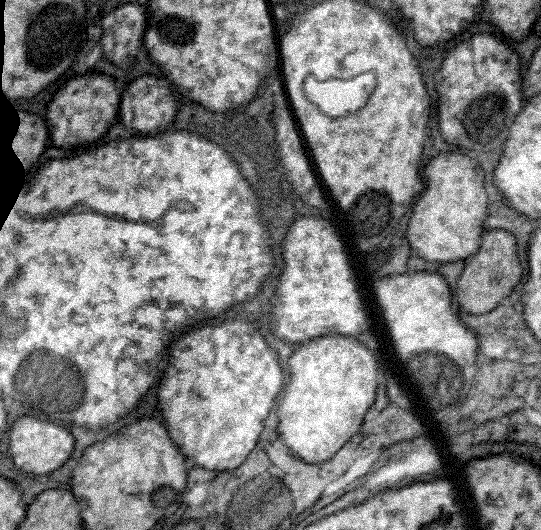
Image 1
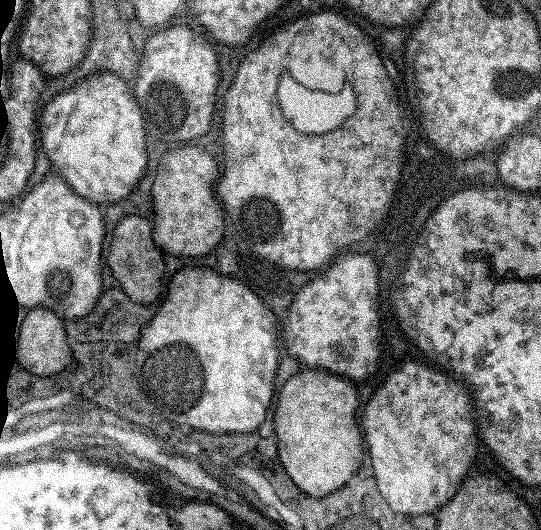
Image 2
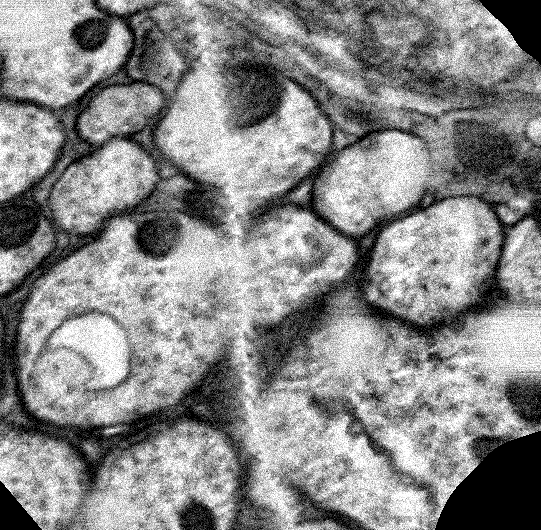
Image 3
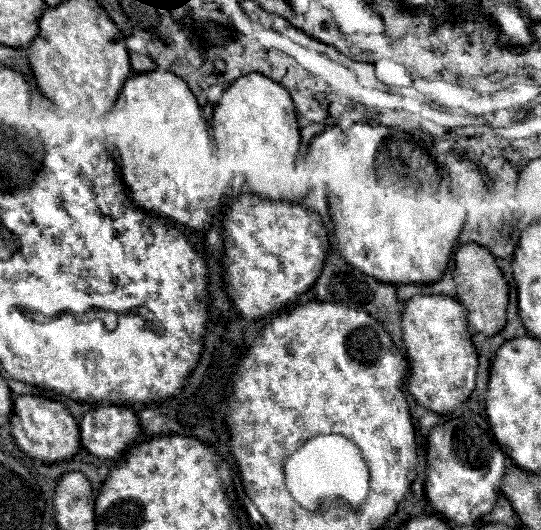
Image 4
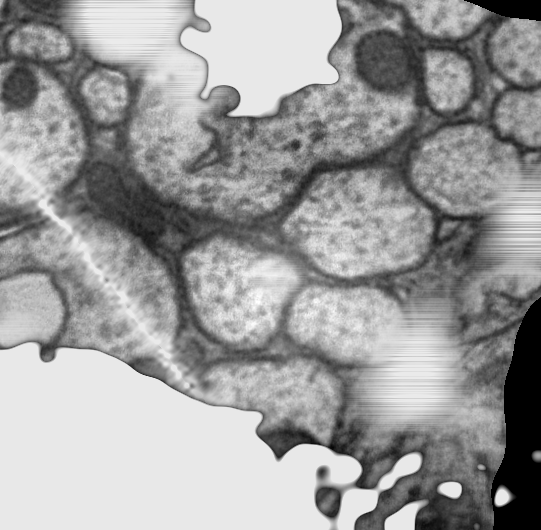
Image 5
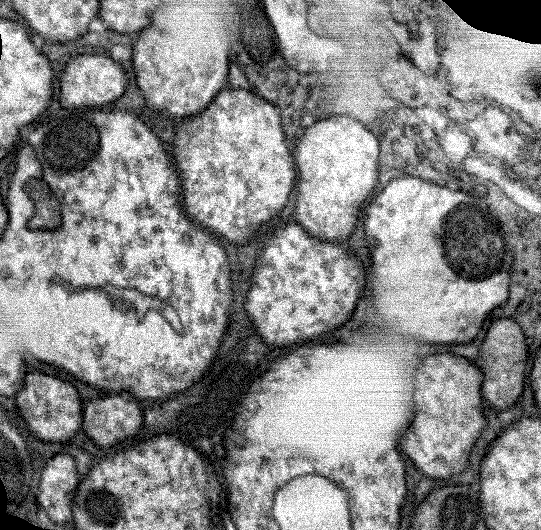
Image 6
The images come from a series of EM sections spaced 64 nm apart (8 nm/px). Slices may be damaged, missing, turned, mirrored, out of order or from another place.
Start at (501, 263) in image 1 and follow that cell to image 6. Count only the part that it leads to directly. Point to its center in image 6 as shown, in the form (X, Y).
(502, 357)

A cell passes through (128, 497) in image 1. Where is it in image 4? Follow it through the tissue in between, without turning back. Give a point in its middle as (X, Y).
(79, 59)

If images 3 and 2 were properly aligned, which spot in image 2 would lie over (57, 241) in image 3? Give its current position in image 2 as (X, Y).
(206, 134)

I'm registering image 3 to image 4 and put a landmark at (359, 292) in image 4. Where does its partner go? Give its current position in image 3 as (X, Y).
(203, 202)

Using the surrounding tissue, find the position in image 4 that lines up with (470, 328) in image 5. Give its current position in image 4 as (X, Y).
(231, 16)

